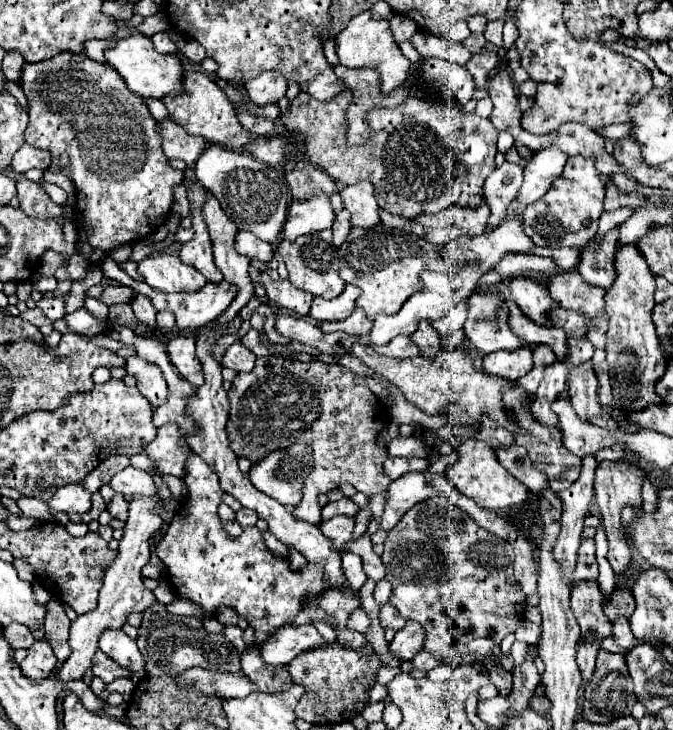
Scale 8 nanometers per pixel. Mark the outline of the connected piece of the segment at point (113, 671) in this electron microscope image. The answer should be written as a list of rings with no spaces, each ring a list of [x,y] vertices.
[[[99,651],[99,665],[95,663],[93,667],[95,673],[99,673],[101,681],[103,683],[111,683],[113,679],[119,679],[119,677],[131,677],[131,671],[119,667],[111,657],[107,657],[103,651]]]

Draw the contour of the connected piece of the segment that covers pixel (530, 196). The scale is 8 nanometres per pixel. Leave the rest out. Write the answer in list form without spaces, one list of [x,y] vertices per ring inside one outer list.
[[[549,147],[535,153],[525,167],[525,181],[513,201],[535,203],[537,199],[541,199],[551,187],[551,183],[561,175],[563,165],[565,155],[557,147]]]

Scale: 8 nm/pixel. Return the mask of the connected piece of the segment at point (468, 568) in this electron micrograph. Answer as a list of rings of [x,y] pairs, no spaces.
[[[445,497],[427,499],[409,509],[387,533],[383,565],[387,569],[385,579],[393,585],[391,603],[405,619],[413,619],[425,627],[425,649],[441,655],[443,663],[449,663],[449,667],[455,669],[463,663],[481,661],[505,635],[515,633],[519,627],[521,587],[513,577],[513,569],[507,565],[511,553],[513,547],[509,547],[507,541],[501,543],[493,533],[489,535],[489,531],[483,531],[469,515],[463,515],[463,511],[453,507]]]

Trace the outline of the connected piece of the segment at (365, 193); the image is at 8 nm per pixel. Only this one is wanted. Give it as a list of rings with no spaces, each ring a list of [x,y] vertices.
[[[359,181],[355,185],[347,185],[339,191],[343,199],[343,207],[351,213],[353,227],[373,227],[379,219],[379,205],[373,195],[373,185],[369,181]]]

